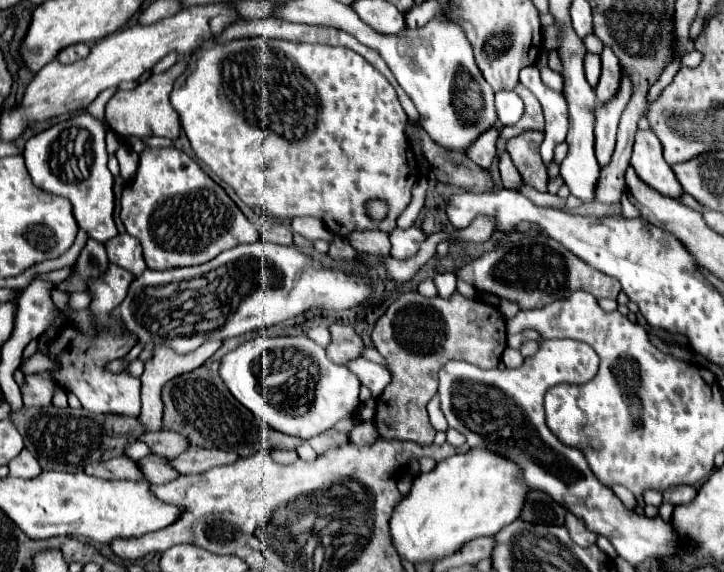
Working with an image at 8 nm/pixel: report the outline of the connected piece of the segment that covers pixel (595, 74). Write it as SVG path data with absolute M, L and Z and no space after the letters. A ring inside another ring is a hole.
M586 53L586 57L584 57L584 70L588 83L593 88L595 88L601 74L600 55L592 55L592 53Z

